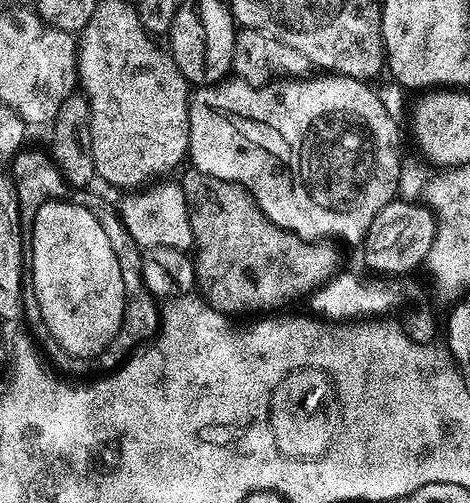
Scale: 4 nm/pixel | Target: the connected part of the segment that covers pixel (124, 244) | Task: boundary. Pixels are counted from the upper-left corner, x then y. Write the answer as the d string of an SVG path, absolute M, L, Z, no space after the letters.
M92 189L81 190L78 201L86 209L90 209L94 213L94 217L98 217L102 229L106 229L106 237L110 237L110 249L114 249L114 253L118 257L118 265L122 269L122 285L124 286L125 297L124 320L114 337L114 341L110 341L108 348L102 354L95 356L90 363L94 370L100 371L96 373L111 373L137 348L147 344L159 331L161 308L158 306L156 296L150 294L146 289L144 278L140 272L142 269L142 249L134 241L134 237L130 237L130 229L126 229L124 220L120 218L117 208L113 204L111 207L102 196L95 195Z

